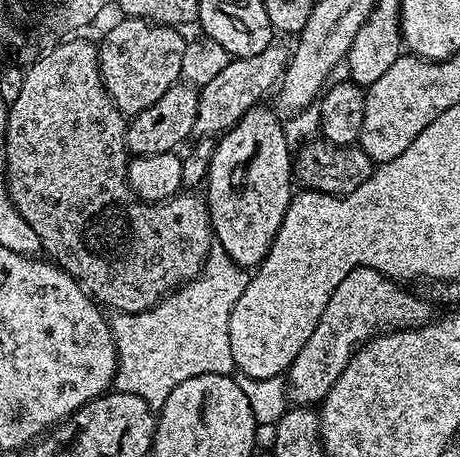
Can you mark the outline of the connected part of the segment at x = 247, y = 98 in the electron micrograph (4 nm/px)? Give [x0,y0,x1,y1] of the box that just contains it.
[193,46,290,138]

